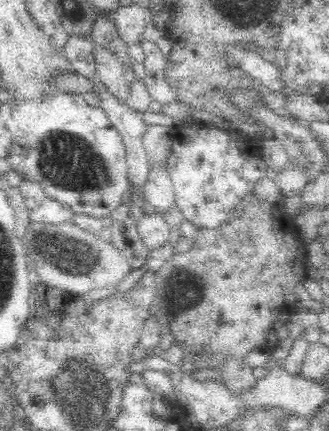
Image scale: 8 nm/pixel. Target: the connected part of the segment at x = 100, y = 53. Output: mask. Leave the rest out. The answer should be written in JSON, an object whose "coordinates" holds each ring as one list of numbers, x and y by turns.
{"coordinates":[[97,44,94,45,94,49,99,79,119,100,125,100,125,96,129,96,129,84,123,84,123,78,129,74,126,74,127,70,121,58]]}

